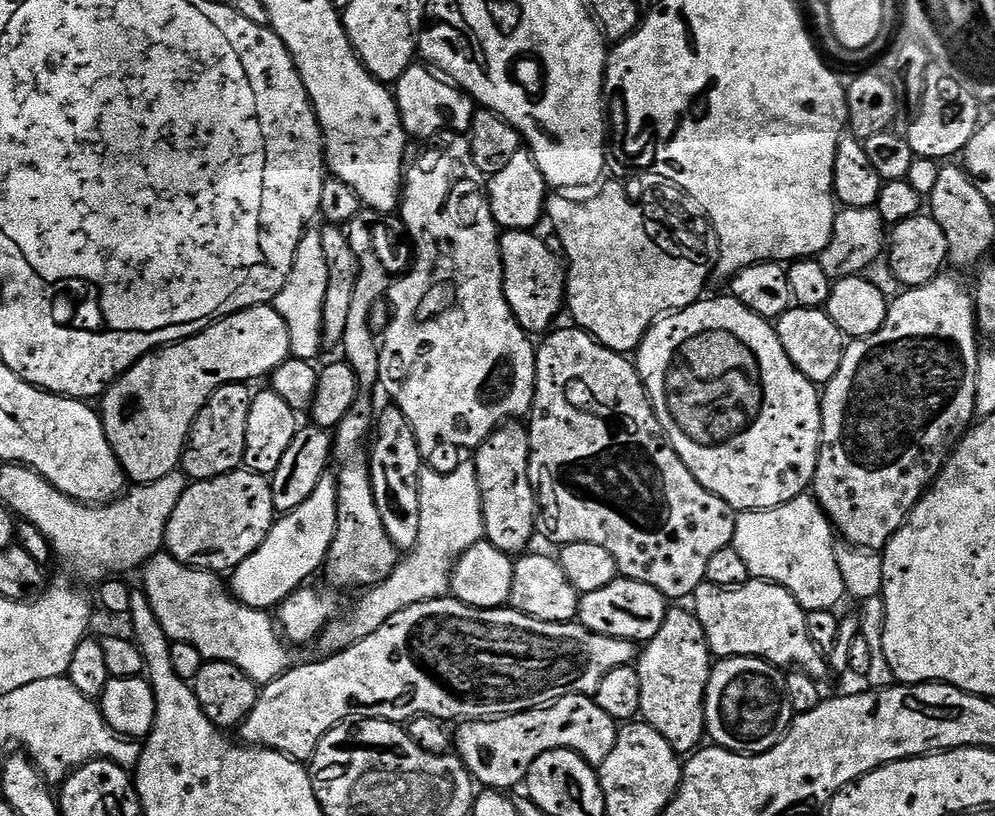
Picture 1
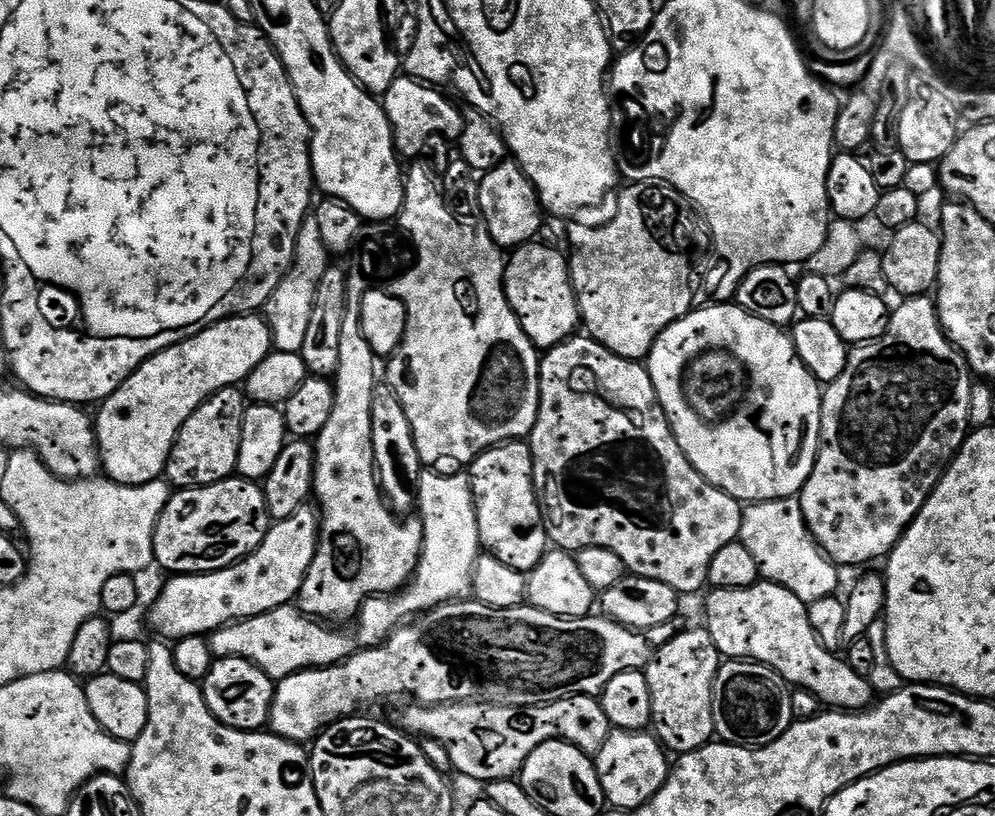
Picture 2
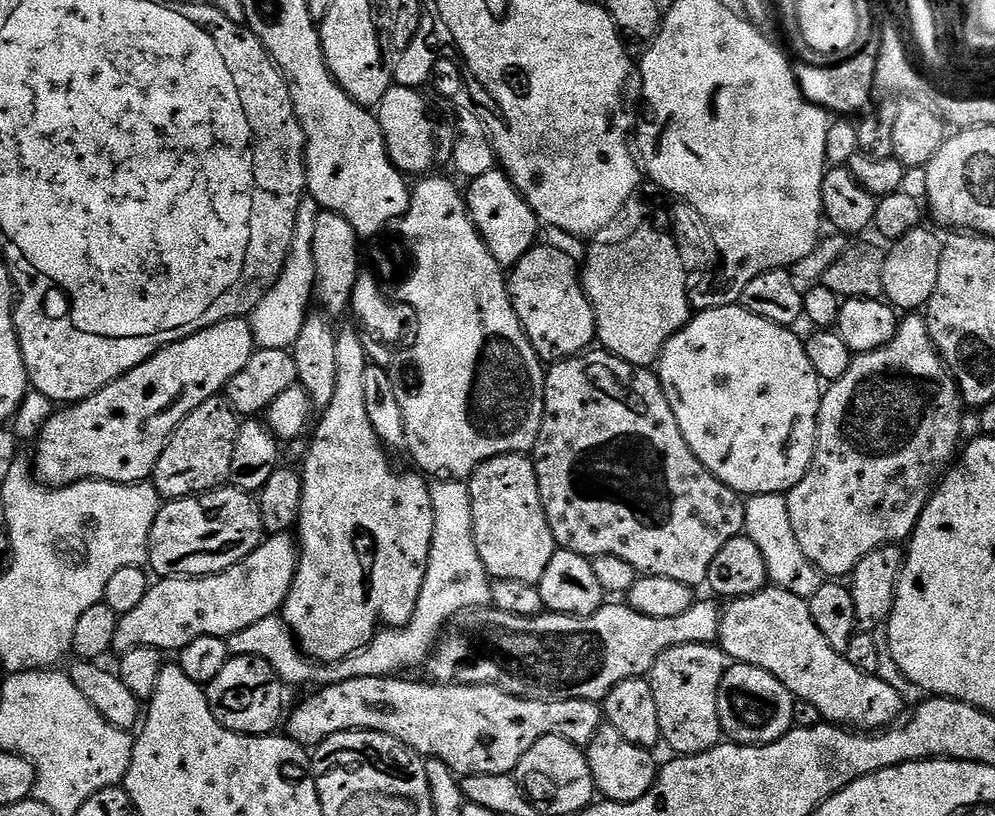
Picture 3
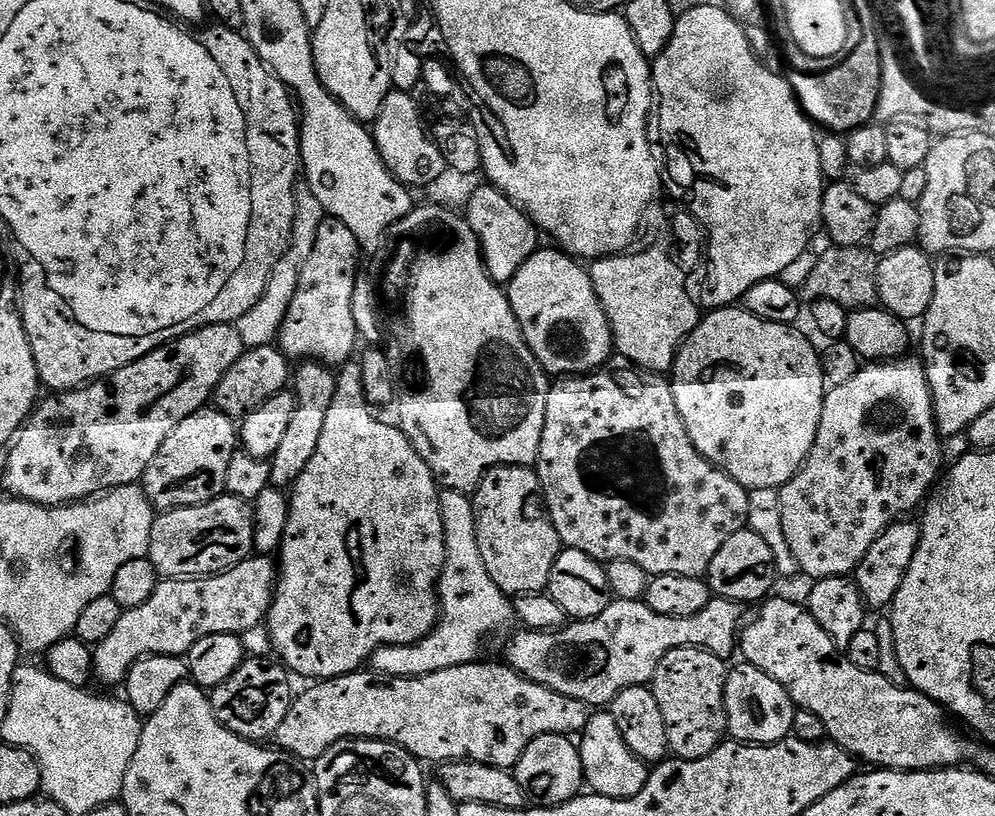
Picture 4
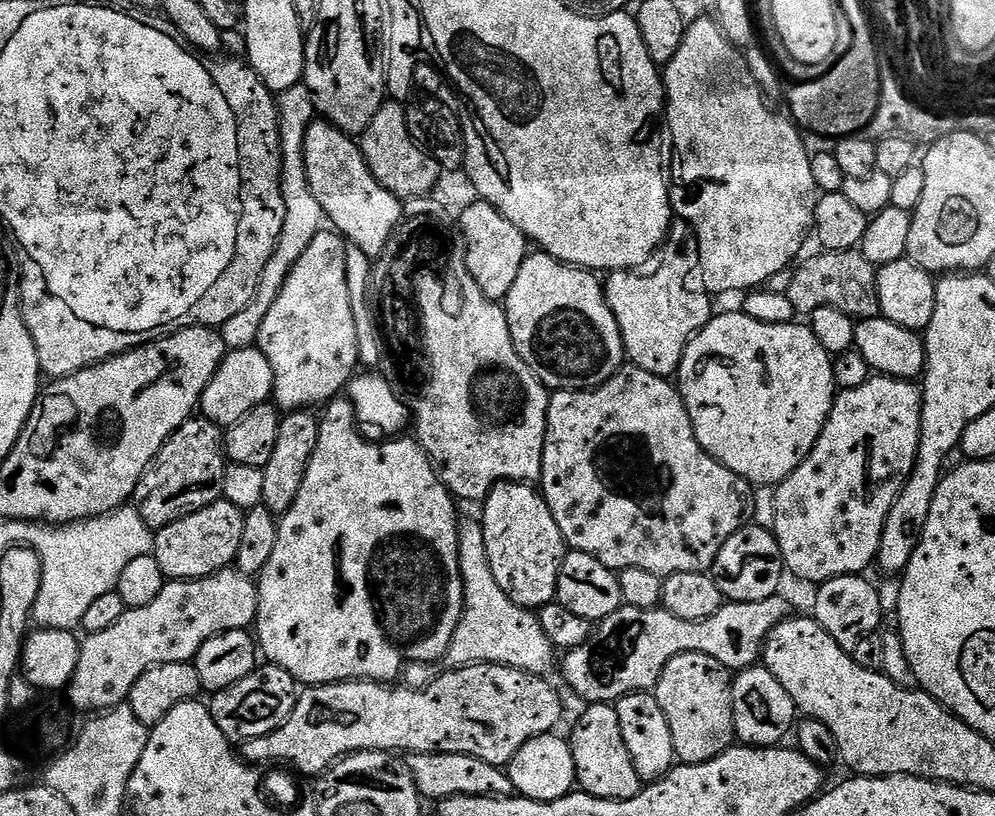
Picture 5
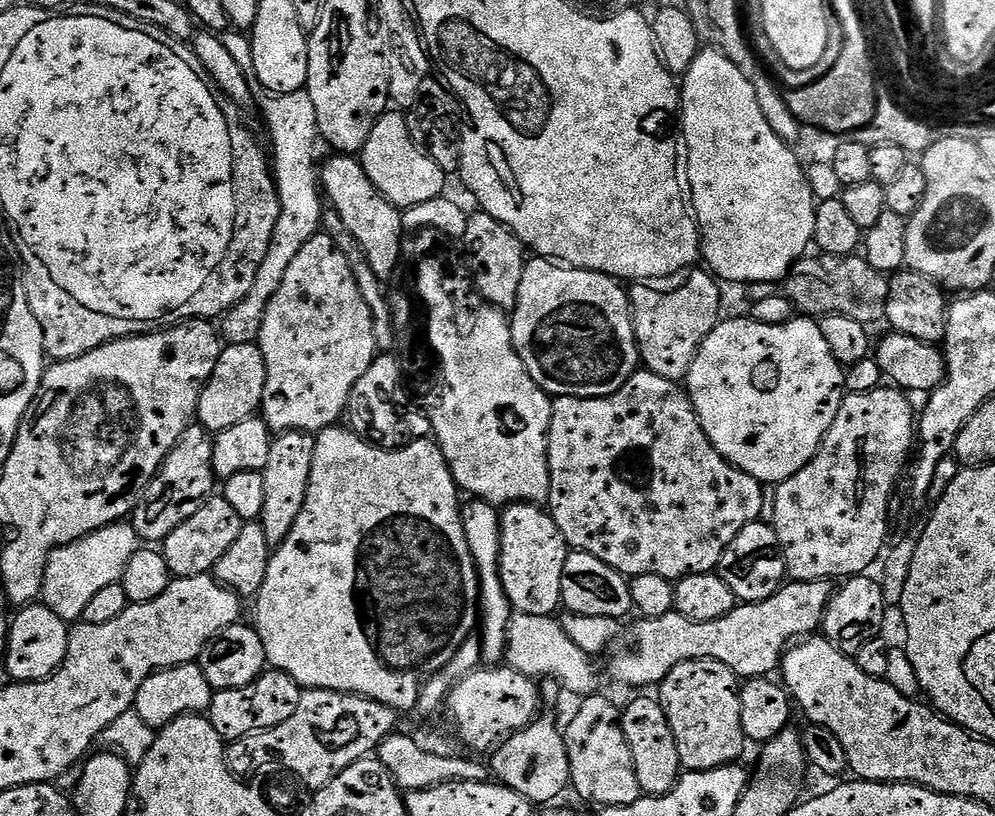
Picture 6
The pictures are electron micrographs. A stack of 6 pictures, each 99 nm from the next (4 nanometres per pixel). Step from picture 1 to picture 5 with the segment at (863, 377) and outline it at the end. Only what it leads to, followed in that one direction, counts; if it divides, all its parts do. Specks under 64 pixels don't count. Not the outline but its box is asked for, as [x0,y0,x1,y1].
[774,375,924,586]

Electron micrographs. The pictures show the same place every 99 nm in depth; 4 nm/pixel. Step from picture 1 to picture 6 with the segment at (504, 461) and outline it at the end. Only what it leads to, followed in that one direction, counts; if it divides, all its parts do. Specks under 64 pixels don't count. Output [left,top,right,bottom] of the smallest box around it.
[500,504,570,616]

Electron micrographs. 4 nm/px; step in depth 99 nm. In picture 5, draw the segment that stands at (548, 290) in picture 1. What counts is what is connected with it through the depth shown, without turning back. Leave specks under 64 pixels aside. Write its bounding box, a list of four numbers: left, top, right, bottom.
[506,250,625,392]

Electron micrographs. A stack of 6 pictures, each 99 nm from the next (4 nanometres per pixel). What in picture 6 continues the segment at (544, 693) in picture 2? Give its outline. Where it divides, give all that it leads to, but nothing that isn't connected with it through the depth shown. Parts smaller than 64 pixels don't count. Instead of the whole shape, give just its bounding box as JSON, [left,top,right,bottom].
[612,579,834,690]

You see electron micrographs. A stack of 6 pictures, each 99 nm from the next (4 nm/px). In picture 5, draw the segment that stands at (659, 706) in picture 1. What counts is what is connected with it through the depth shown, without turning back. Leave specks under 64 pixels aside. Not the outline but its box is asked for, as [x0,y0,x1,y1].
[654,652,736,764]

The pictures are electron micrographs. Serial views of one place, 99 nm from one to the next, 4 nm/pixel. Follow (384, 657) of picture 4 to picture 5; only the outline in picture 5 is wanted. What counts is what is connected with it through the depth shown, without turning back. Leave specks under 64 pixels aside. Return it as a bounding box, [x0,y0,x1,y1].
[402,519,558,688]

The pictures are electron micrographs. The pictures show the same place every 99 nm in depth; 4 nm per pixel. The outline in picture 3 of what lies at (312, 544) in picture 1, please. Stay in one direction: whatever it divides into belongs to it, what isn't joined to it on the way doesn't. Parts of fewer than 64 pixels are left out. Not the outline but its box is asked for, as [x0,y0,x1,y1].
[112,534,297,654]

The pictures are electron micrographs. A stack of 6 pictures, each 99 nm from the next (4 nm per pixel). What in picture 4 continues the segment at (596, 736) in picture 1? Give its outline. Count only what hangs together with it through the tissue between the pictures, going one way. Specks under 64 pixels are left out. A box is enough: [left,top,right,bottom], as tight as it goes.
[274,662,590,769]

